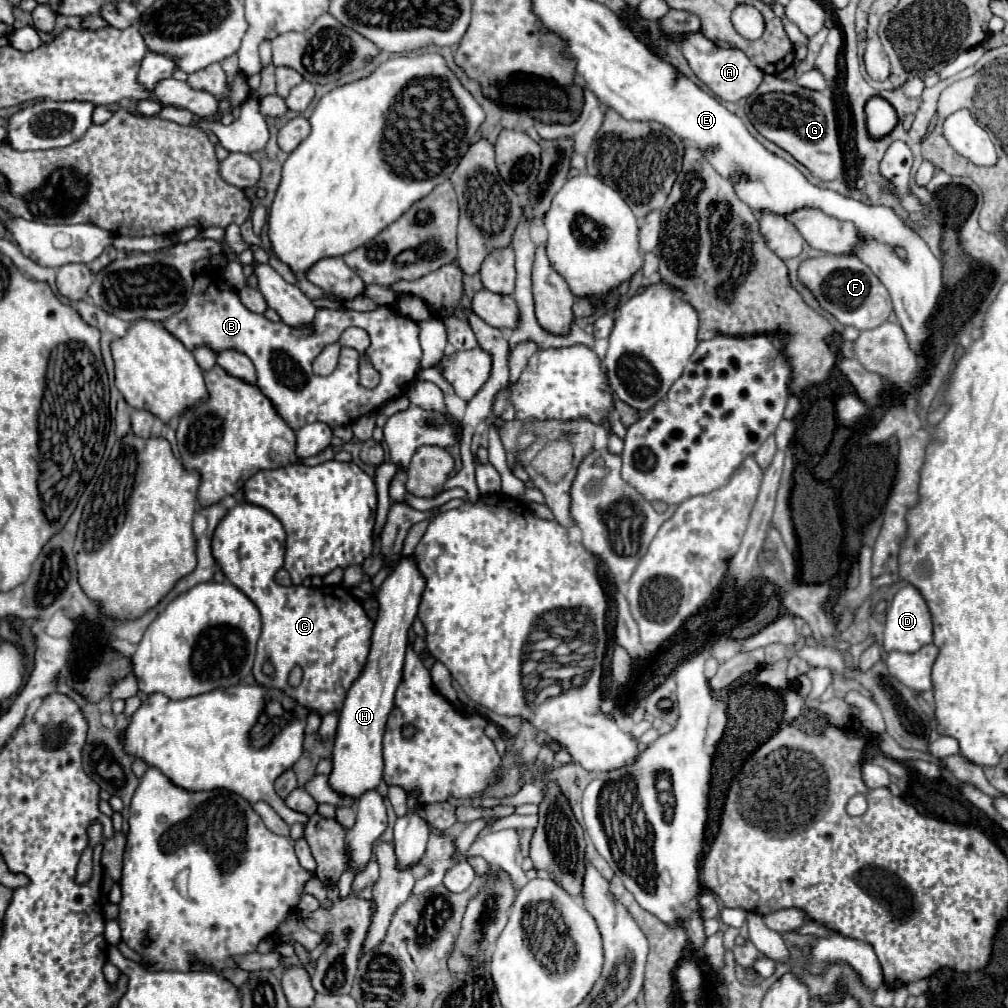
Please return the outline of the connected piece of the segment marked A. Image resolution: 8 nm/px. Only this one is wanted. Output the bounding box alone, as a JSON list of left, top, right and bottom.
[681,33,763,101]

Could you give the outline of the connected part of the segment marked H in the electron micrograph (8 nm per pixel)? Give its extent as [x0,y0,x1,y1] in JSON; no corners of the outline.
[329,557,425,799]

